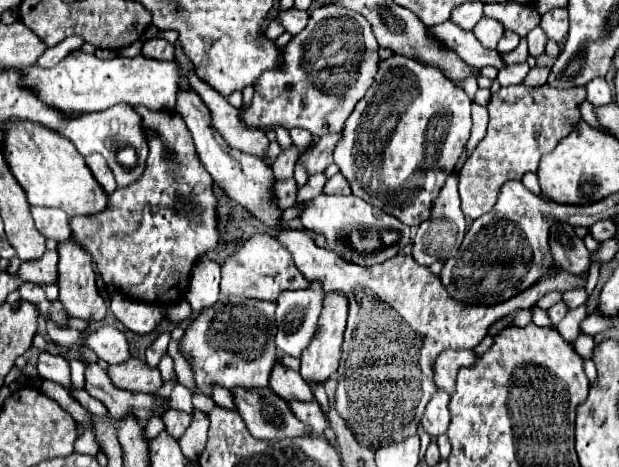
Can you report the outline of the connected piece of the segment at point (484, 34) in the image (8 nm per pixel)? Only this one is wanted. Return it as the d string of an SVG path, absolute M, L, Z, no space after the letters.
M481 18L481 22L477 22L477 26L473 28L473 34L477 36L477 40L485 46L485 48L495 48L499 38L503 36L503 26L497 20L491 18Z

